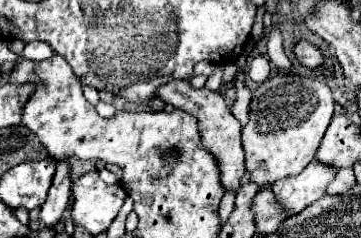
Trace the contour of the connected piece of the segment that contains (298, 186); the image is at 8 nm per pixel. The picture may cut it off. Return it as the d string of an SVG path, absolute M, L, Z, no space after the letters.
M313 160L301 174L297 174L295 178L285 178L283 182L275 182L275 186L271 188L285 212L299 214L309 204L325 196L325 188L335 178L335 174L335 168L323 166Z

